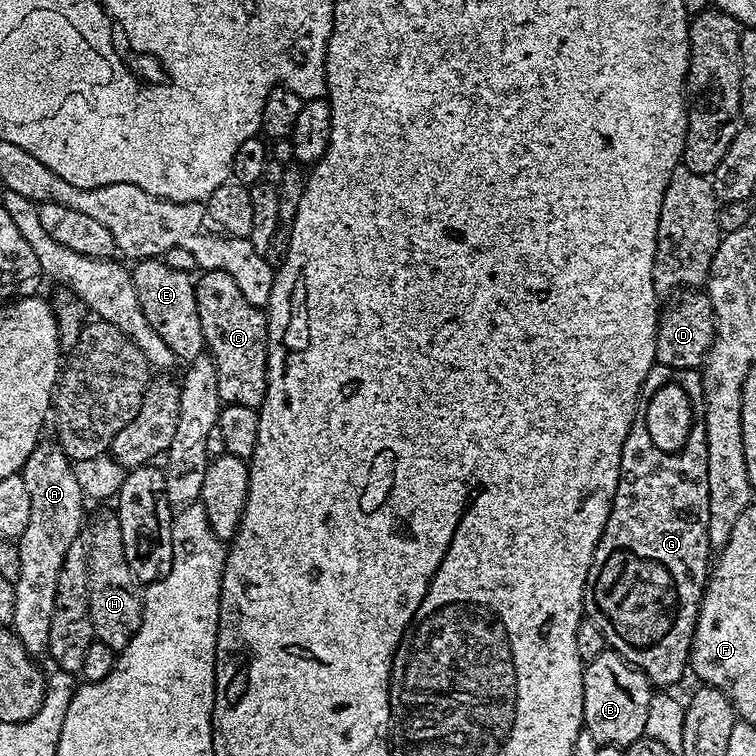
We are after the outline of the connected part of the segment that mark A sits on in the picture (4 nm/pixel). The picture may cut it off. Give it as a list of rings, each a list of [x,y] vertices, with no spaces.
[[[41,442],[26,458],[22,469],[26,482],[26,491],[30,493],[30,522],[26,530],[18,537],[22,570],[14,581],[16,597],[14,598],[14,618],[10,625],[13,632],[33,654],[43,653],[50,638],[50,614],[54,614],[54,590],[58,586],[58,570],[66,558],[66,550],[77,543],[76,536],[85,527],[84,491],[74,478],[74,470],[68,456],[55,442]]]

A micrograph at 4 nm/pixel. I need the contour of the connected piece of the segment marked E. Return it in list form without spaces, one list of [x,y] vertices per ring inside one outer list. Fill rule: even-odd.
[[[163,259],[137,260],[131,269],[134,290],[146,314],[146,322],[158,330],[162,342],[174,350],[177,361],[190,362],[205,351],[202,322],[198,318],[198,302],[193,277],[185,270],[170,270]]]

